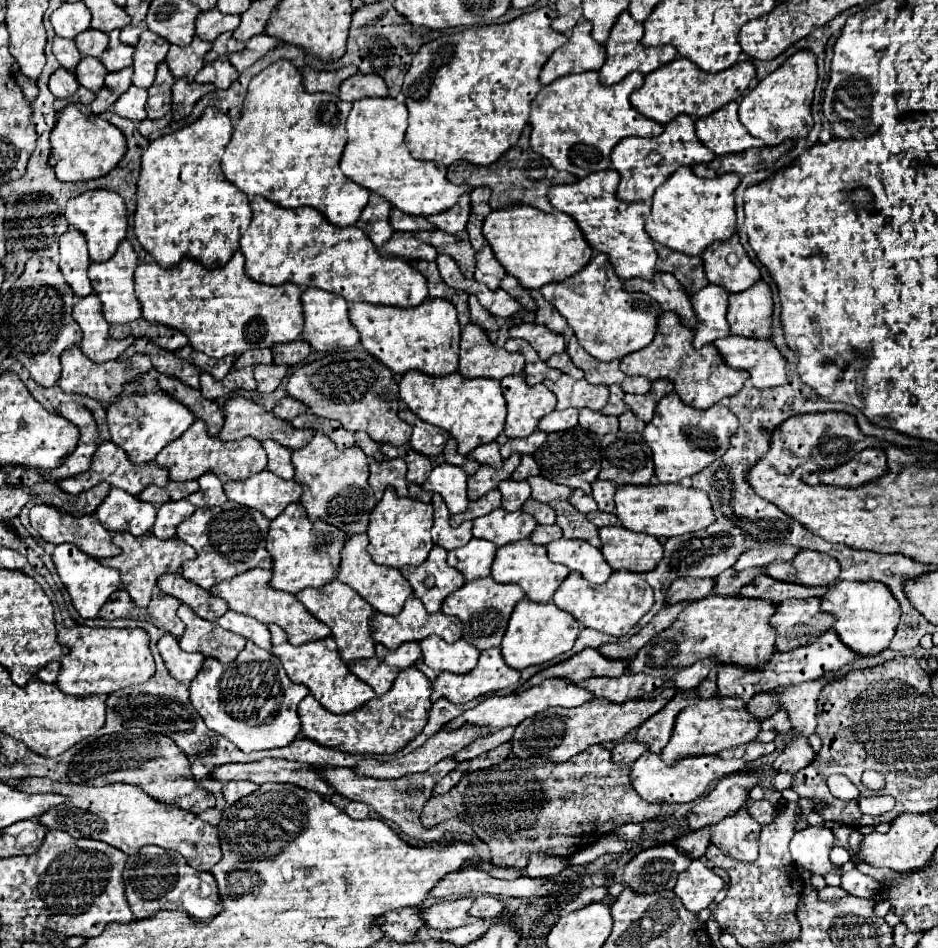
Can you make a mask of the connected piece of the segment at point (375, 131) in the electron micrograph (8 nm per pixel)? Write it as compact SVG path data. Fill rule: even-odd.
M367 97L353 103L347 119L347 145L341 157L341 171L365 189L385 197L399 211L413 217L429 217L447 211L457 199L469 193L467 185L453 185L447 181L447 167L443 163L417 161L405 147L407 107L391 97Z

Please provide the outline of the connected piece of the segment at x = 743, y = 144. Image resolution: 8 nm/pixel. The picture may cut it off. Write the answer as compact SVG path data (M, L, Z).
M733 101L727 103L727 107L721 107L719 111L707 115L705 119L695 121L699 141L707 145L715 155L741 153L751 147L765 147L761 139L751 137L749 131L743 127L737 109L739 105Z

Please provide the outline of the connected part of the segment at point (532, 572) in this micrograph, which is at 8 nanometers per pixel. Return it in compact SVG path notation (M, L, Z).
M529 539L515 541L515 543L509 543L509 545L499 547L497 549L497 557L495 557L491 569L493 569L491 571L491 577L497 583L517 583L517 585L521 585L523 591L525 591L525 595L531 601L535 601L535 603L549 603L551 597L553 597L553 593L557 591L557 587L563 583L565 575L569 573L567 567L563 567L559 563L553 563L547 557L545 547L535 545Z

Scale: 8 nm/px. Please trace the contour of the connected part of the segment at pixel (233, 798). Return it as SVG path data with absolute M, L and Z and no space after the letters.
M229 781L223 785L223 797L229 805L237 803L239 799L251 795L253 791L257 791L257 785L251 781Z

